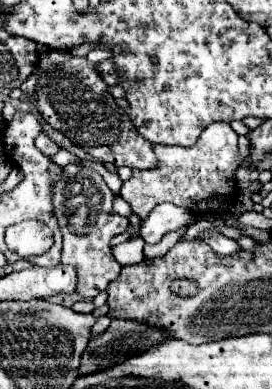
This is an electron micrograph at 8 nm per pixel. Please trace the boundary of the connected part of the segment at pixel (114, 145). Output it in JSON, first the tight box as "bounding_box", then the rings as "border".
{"bounding_box":[37,52,157,170],"border":[[[53,52],[53,60],[41,60],[37,64],[37,110],[47,124],[71,138],[99,162],[111,162],[115,166],[129,166],[135,170],[151,170],[157,166],[153,146],[137,134],[129,116],[119,108],[107,90],[107,84],[97,74],[95,66],[87,58],[77,58],[61,52]]]}

